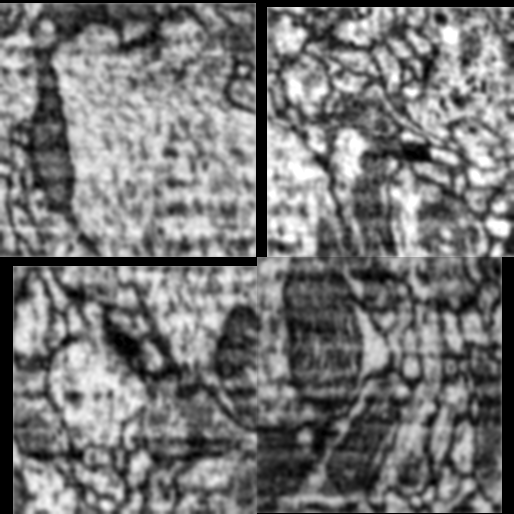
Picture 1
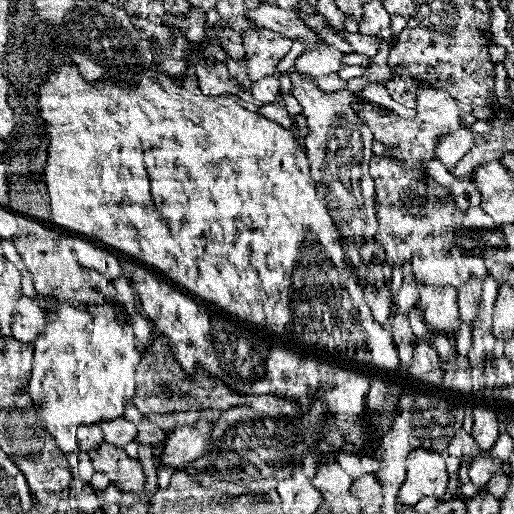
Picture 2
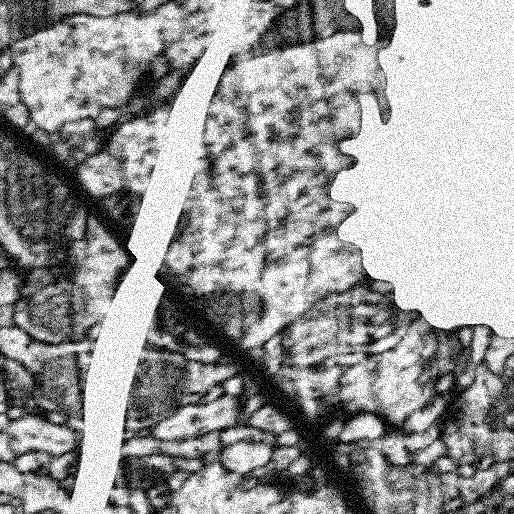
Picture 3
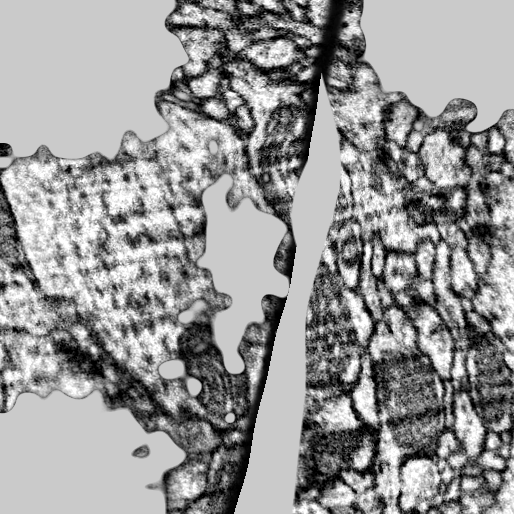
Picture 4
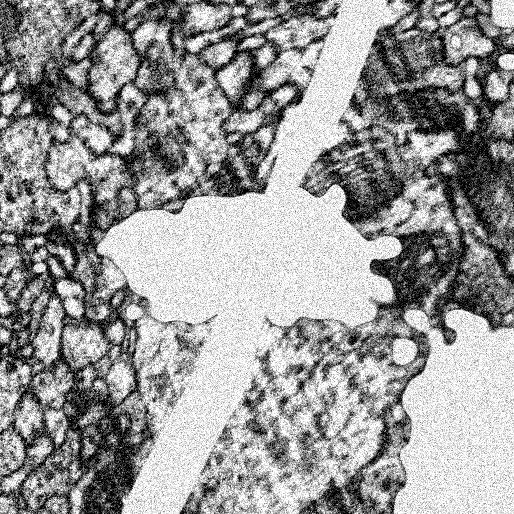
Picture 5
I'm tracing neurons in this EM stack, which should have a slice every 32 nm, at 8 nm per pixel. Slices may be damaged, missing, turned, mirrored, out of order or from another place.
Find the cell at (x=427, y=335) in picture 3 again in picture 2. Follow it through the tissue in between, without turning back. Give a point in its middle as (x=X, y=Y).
(x=414, y=139)

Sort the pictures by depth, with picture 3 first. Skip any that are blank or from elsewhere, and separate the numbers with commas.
3, 4, 2, 5, 1

